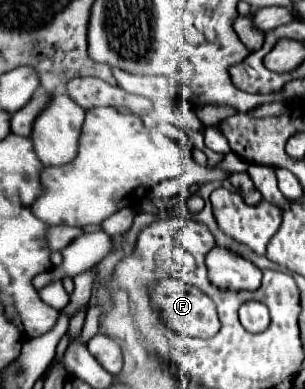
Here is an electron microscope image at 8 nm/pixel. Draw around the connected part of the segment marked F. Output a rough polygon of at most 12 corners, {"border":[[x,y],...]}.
{"border":[[161,280],[153,304],[189,336],[221,328],[211,298],[181,280]]}

